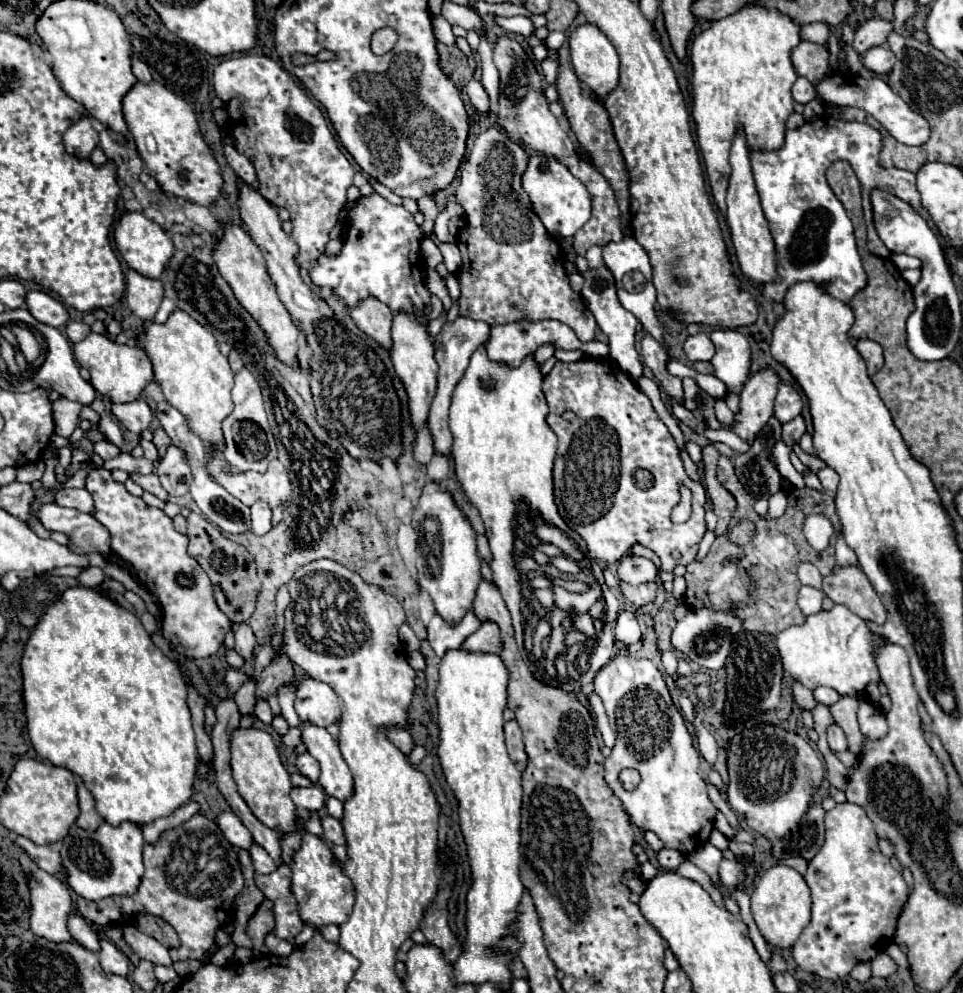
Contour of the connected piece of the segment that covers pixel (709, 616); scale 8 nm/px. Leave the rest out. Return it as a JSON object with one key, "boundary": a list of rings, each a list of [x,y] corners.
{"boundary":[[[688,609],[688,613],[678,621],[672,633],[672,645],[680,651],[684,659],[690,657],[692,663],[698,663],[704,669],[720,669],[726,663],[736,633],[740,633],[742,629],[742,619],[730,611]]]}

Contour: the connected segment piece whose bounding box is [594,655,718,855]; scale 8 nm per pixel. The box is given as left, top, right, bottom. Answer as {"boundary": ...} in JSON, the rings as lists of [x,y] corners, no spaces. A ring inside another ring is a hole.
{"boundary":[[[616,655],[594,677],[594,691],[602,699],[610,727],[616,733],[616,745],[604,765],[604,779],[622,799],[632,823],[654,831],[668,849],[684,855],[700,849],[708,843],[718,809],[708,799],[706,781],[700,775],[700,753],[670,699],[658,667],[650,659]],[[624,767],[636,767],[642,775],[634,791],[626,791],[618,781],[618,773]]]}

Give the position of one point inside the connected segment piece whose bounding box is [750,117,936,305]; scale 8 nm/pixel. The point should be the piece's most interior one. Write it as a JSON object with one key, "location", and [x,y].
{"location":[814,242]}

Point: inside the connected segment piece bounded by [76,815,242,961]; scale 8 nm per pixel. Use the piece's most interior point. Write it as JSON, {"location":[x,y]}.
{"location":[192,877]}

